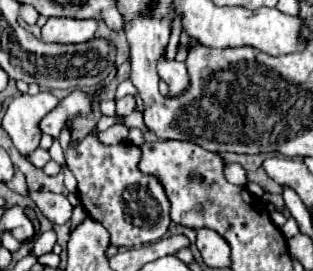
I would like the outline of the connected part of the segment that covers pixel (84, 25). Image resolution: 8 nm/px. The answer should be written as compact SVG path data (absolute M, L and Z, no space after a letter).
M48 18L42 28L44 42L56 44L82 44L94 38L98 30L96 20L72 20L72 18Z

